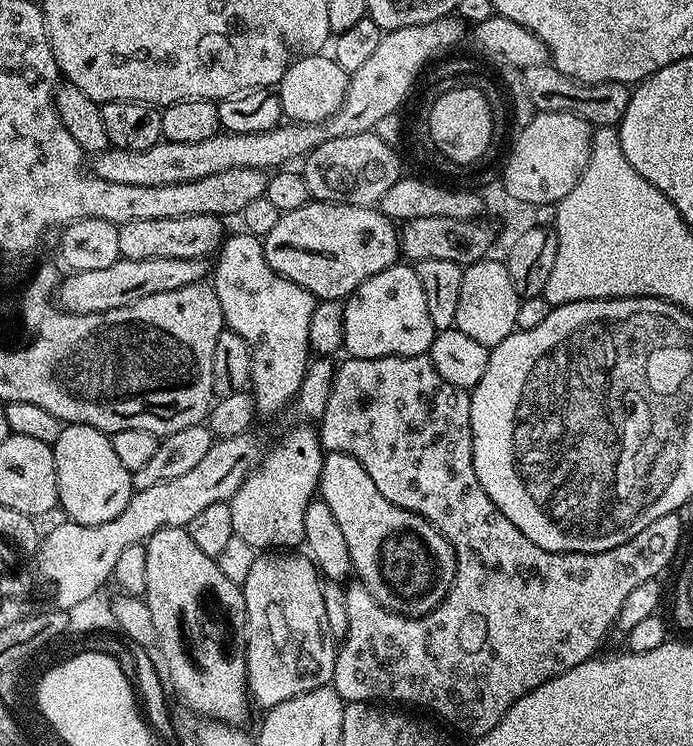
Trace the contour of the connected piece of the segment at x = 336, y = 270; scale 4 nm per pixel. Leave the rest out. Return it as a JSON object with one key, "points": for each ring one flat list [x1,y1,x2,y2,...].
{"points":[[312,200,298,210,282,212,270,234,262,237,266,262,277,274,302,286,317,301,343,301,366,278,386,270,401,259,400,234,379,207,329,204]]}

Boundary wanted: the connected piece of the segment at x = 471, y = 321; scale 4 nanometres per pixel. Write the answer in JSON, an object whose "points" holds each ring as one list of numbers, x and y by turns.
{"points":[[492,259,476,260,464,268,462,294,454,325,458,330,462,330,462,334,474,338,474,342,482,342,482,346,488,349,502,342,502,338,506,338,511,332,517,331,518,306,522,299,514,290,507,263,503,259]]}

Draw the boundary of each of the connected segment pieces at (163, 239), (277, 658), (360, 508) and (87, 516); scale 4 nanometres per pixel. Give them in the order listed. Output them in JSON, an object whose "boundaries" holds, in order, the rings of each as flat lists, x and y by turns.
{"boundaries":[[[186,214,182,218,138,218,138,222,119,225,118,250,123,258,208,258,226,239,224,224,221,217,211,214]],[[292,550,257,555,242,585,248,615,248,694,260,710,332,683,338,644,326,626,322,577,307,555,296,555]],[[341,452,325,455,319,499,330,506,346,537,355,579,387,612,415,618,436,609,454,582,456,555,450,542,426,518,382,498,374,478,354,458]],[[64,424,58,442,52,445,54,466,58,478,58,504,64,507,64,516,82,526,96,527,122,514,134,493,132,473,122,466,114,454,109,433,100,432,85,424]]]}

